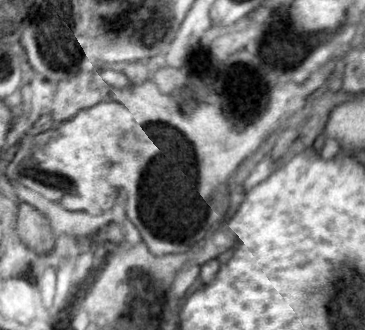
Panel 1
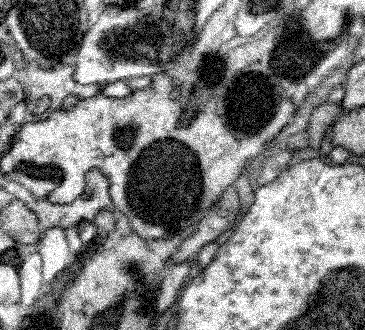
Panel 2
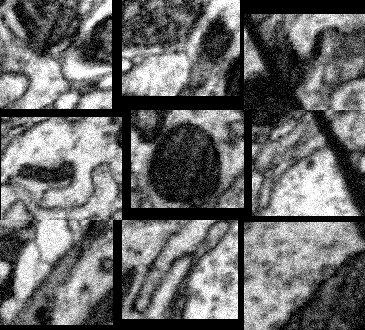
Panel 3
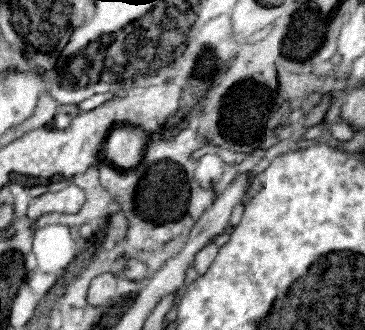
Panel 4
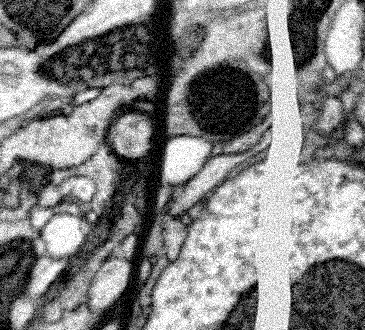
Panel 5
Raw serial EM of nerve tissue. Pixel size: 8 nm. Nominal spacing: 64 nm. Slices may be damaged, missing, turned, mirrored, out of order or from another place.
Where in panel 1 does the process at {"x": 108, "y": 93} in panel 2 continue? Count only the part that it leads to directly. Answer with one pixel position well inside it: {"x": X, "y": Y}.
{"x": 111, "y": 77}

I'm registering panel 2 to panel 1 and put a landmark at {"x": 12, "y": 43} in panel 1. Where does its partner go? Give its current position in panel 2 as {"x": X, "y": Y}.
{"x": 1, "y": 32}

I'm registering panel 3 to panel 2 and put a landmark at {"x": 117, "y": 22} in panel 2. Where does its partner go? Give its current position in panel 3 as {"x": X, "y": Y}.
{"x": 129, "y": 0}

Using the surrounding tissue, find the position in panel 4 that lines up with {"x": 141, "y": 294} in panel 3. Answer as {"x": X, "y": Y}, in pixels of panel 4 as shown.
{"x": 133, "y": 322}

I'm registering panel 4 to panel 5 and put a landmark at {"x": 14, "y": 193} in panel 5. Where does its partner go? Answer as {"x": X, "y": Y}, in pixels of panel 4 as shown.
{"x": 2, "y": 205}

